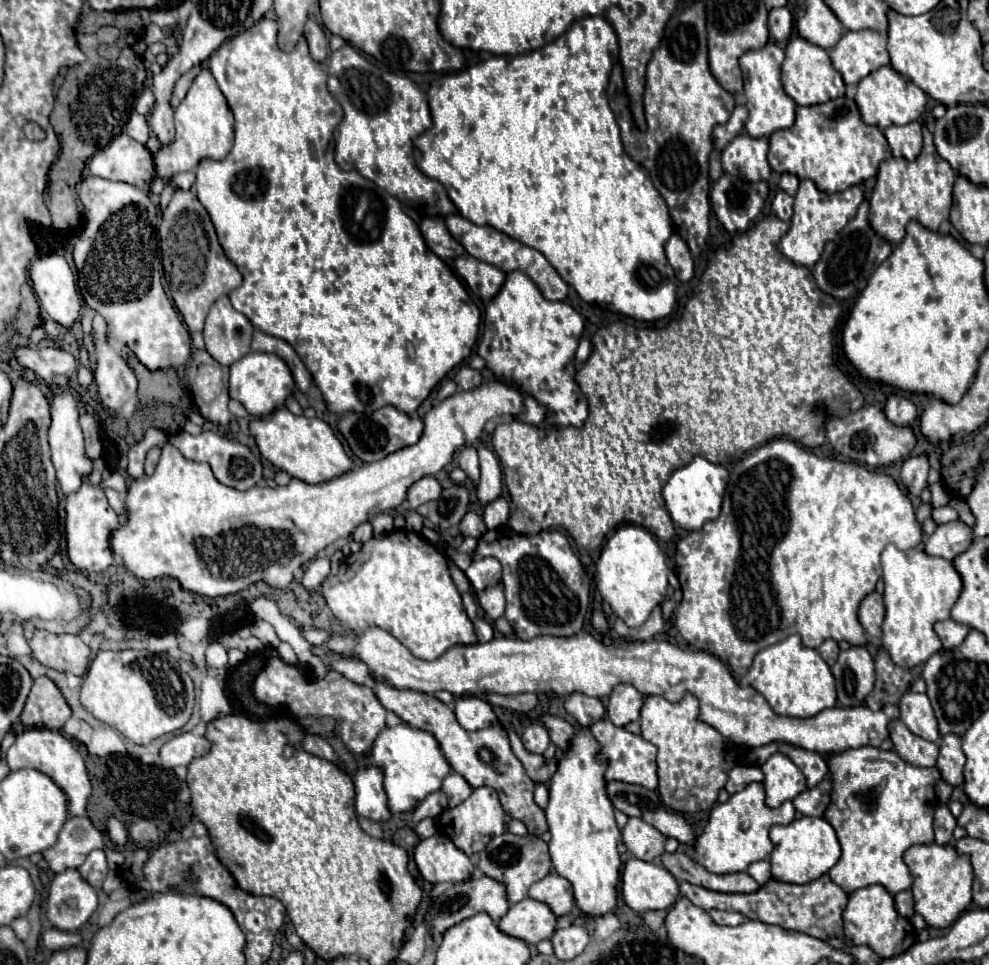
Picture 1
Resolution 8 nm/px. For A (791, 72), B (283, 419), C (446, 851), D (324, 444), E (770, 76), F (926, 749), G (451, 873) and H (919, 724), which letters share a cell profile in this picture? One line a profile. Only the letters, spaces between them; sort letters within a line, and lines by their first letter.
A
B D
C G
E
F
H

